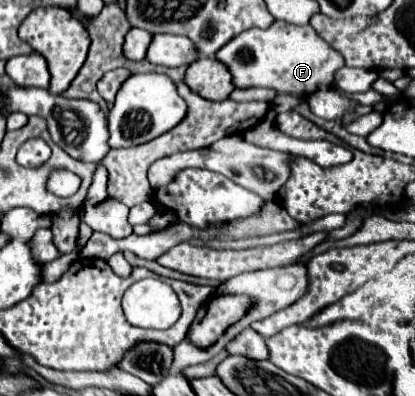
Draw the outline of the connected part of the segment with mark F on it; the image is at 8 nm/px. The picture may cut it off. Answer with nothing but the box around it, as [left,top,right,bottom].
[216,21,344,95]

